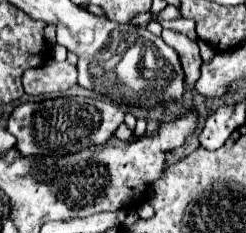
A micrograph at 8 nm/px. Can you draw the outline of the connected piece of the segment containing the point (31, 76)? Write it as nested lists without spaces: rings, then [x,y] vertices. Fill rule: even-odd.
[[[52,60],[48,66],[38,70],[28,70],[24,74],[24,90],[30,96],[50,94],[50,92],[62,92],[72,88],[78,82],[78,70],[76,66],[64,62]]]

